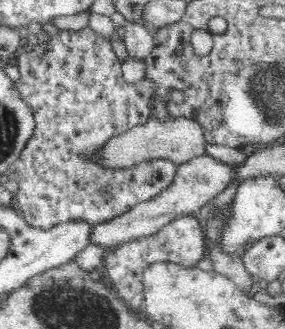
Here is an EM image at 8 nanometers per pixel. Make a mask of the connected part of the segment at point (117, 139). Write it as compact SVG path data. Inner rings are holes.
M151 115L140 124L128 131L110 136L107 141L93 150L80 154L80 159L89 167L101 172L122 172L151 161L171 161L176 166L184 165L197 157L206 155L206 144L201 136L202 128L183 117L175 121L155 119Z

